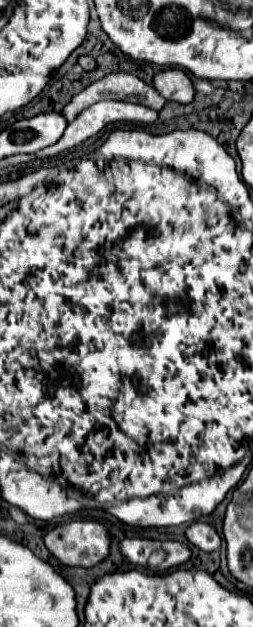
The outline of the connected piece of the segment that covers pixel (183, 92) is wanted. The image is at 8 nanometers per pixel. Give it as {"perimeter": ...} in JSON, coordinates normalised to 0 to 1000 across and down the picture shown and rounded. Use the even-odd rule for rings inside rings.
{"perimeter":[[[660,108],[621,115],[605,124],[605,137],[644,156],[708,166],[755,166],[771,156],[771,140],[747,121],[708,108]]]}

